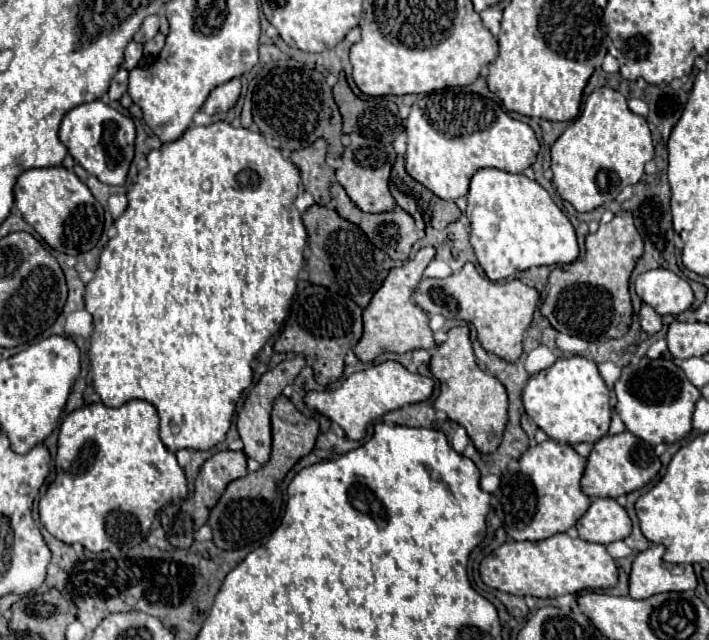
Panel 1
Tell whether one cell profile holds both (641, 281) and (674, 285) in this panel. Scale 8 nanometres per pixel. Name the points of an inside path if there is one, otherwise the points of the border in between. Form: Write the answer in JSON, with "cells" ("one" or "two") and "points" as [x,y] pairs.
{"cells":"one","points":[[657,276]]}

